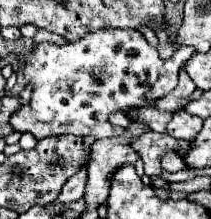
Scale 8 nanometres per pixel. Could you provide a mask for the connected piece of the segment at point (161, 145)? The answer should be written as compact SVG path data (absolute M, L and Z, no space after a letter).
M147 131L141 137L131 141L131 147L139 153L139 157L145 163L145 173L149 177L161 177L163 175L163 167L161 167L161 159L165 153L173 151L179 153L181 157L187 157L187 153L191 151L191 141L183 141L183 139L173 139L169 135L163 133L155 133L155 131Z

